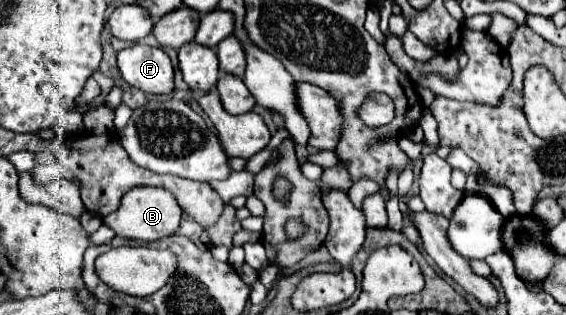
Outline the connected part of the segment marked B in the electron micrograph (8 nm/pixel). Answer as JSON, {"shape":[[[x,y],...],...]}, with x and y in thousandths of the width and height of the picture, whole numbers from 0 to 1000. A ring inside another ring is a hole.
{"shape":[[[247,590],[233,597],[216,622],[216,648],[205,673],[191,679],[184,692],[184,711],[205,737],[205,749],[216,756],[233,756],[233,762],[254,762],[254,768],[272,768],[283,756],[293,756],[307,743],[318,717],[318,686],[322,667],[304,622],[304,610],[290,597],[265,597],[265,590]]]}

